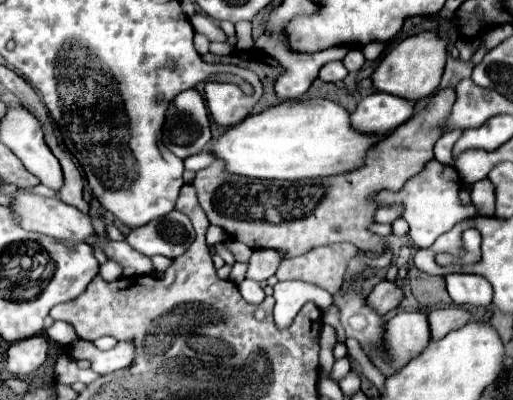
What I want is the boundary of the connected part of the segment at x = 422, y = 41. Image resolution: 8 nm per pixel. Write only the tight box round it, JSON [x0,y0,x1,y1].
[372,31,446,101]

